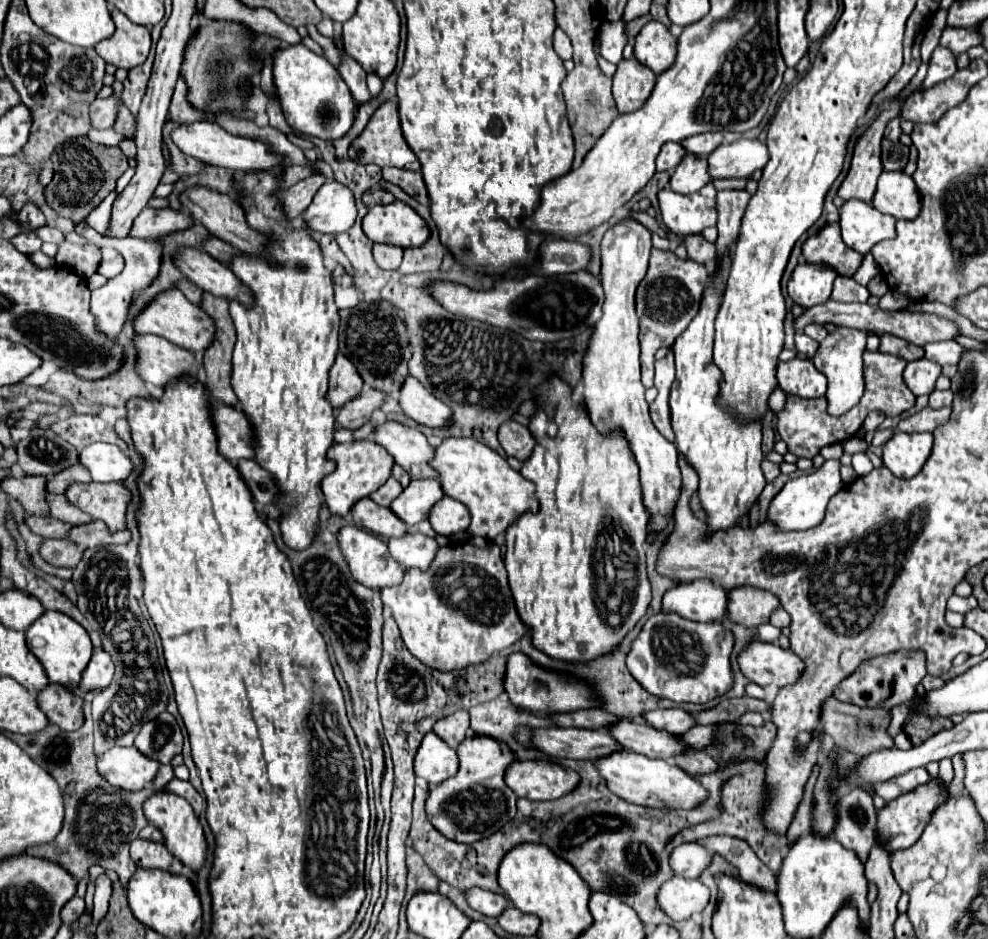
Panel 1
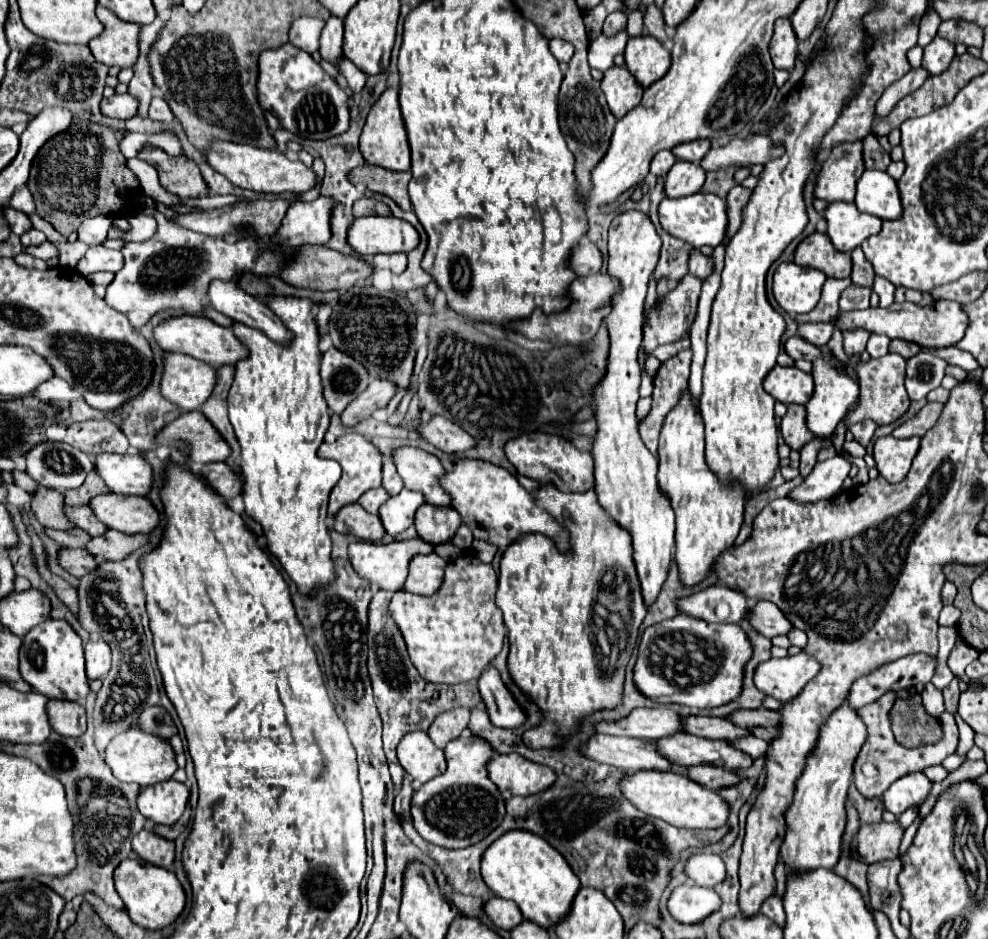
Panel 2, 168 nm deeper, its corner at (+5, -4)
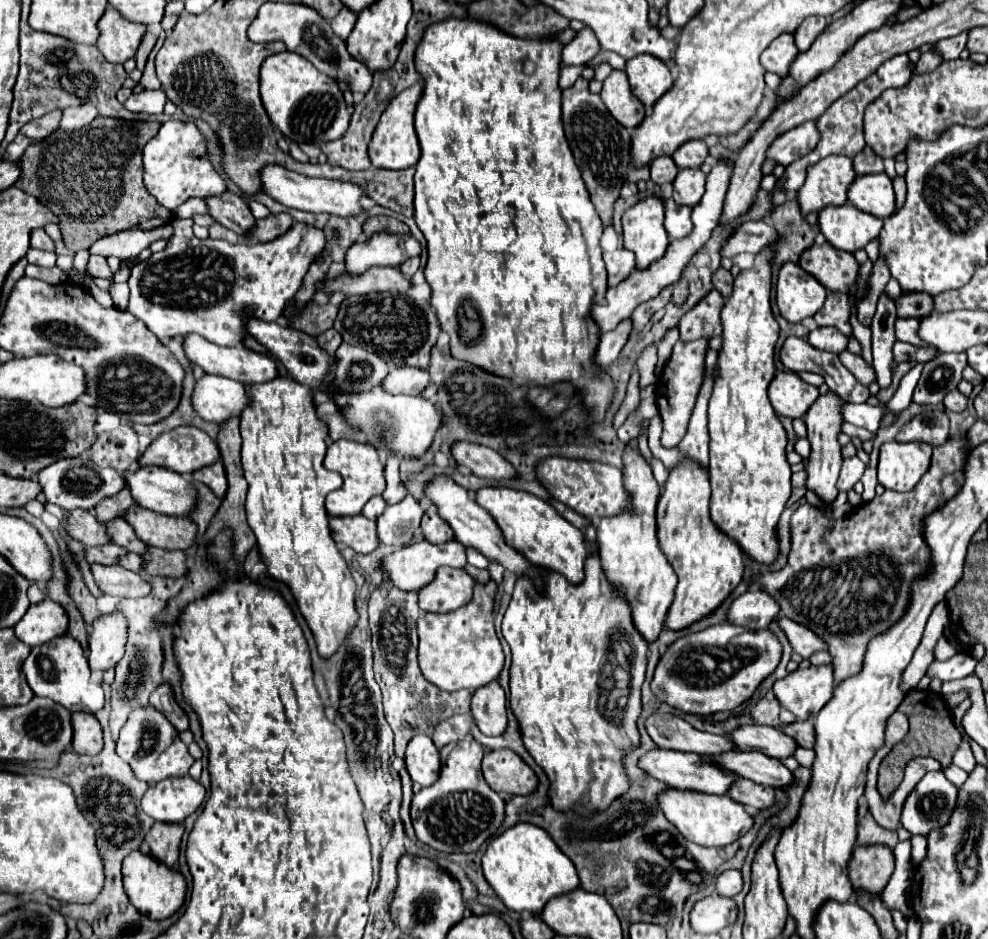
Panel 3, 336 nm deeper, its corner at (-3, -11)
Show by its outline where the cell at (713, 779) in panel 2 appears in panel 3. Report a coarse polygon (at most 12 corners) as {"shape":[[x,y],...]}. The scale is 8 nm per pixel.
{"shape":[[734,781],[728,795],[748,811],[774,803],[772,787]]}

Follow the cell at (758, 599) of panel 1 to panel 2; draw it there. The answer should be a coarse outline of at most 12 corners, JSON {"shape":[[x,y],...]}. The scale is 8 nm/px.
{"shape":[[760,600],[750,624],[766,638],[786,636],[792,624],[776,604]]}

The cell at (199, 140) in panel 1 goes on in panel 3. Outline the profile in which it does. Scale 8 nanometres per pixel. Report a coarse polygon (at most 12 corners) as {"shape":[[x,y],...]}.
{"shape":[[282,165],[258,175],[262,191],[310,213],[362,213],[352,183],[308,177]]}

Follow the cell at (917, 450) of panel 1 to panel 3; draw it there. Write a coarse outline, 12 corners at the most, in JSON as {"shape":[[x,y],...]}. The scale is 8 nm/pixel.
{"shape":[[880,447],[878,481],[910,491],[928,471],[932,447]]}

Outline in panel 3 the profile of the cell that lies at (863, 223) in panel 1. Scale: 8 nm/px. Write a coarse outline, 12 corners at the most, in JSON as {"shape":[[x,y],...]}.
{"shape":[[852,203],[824,207],[820,231],[840,251],[864,249],[884,221]]}

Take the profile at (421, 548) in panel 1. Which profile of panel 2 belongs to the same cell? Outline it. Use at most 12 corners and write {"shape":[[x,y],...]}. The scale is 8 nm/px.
{"shape":[[436,552],[414,556],[404,590],[432,596],[448,562]]}

